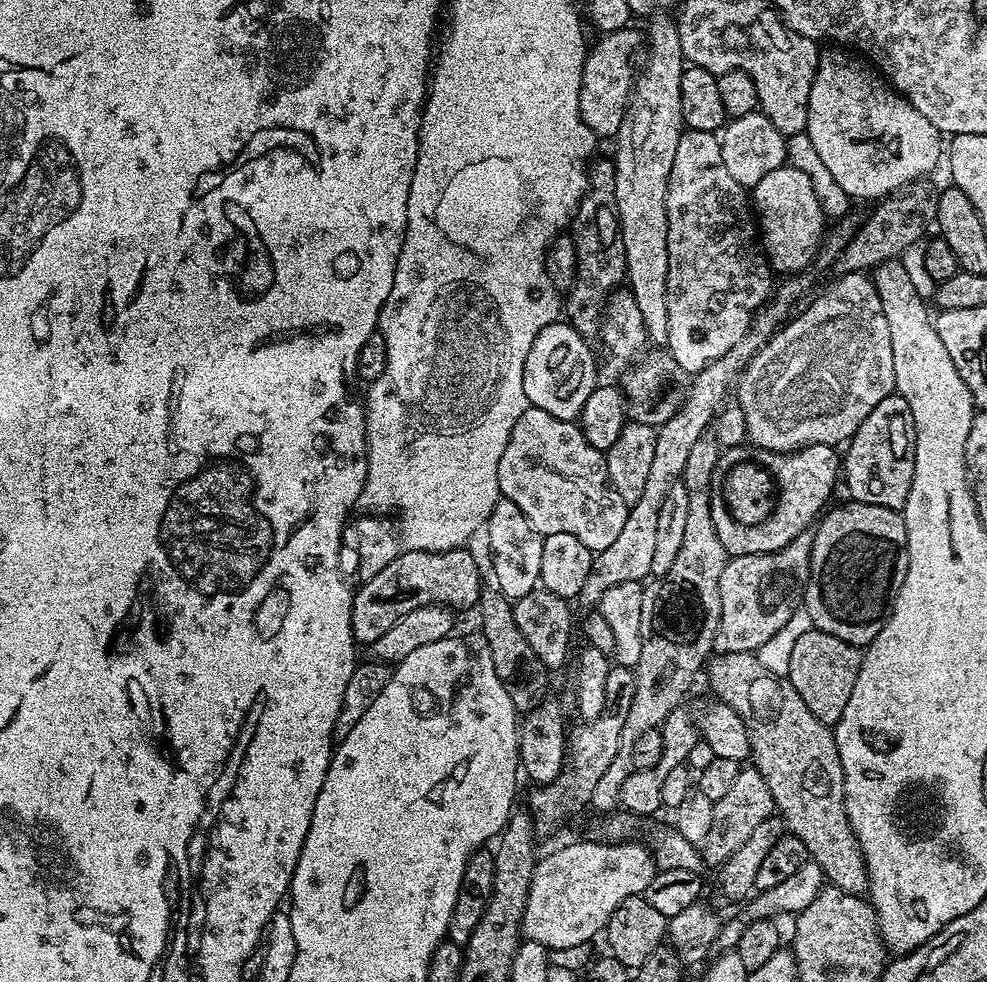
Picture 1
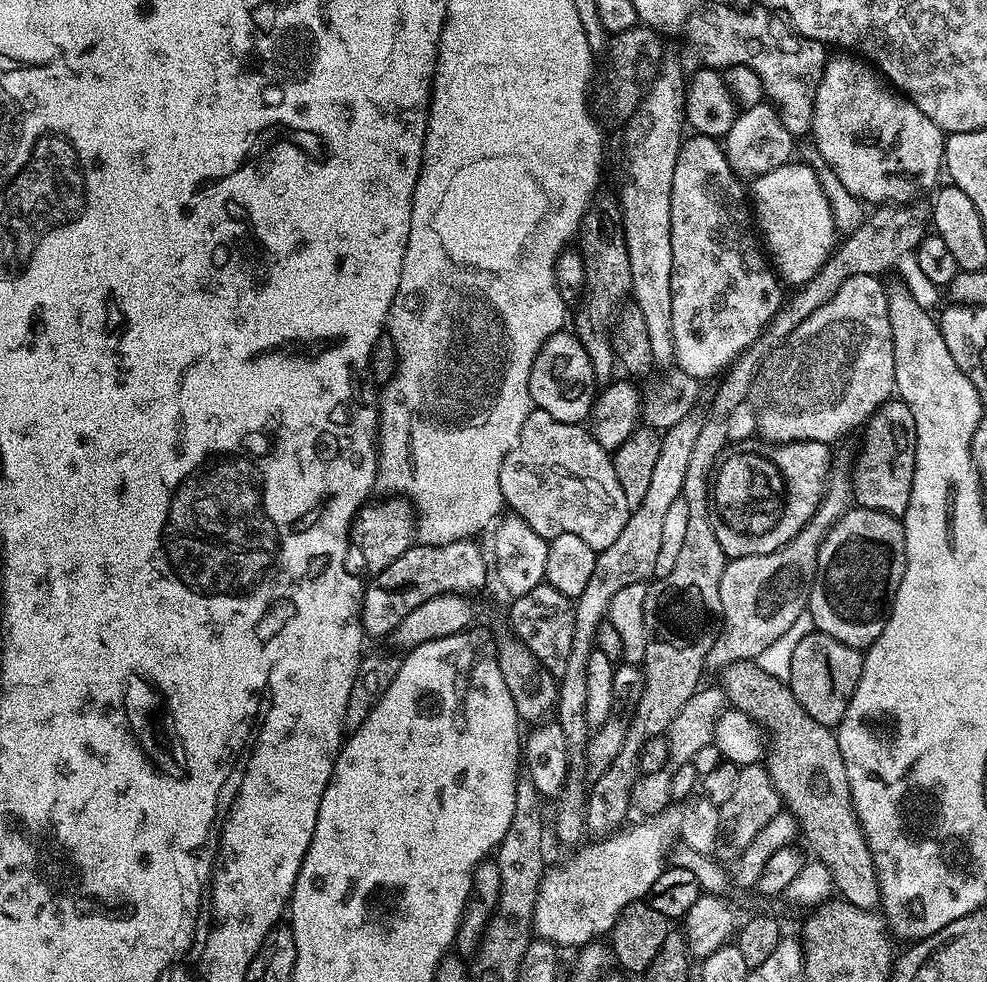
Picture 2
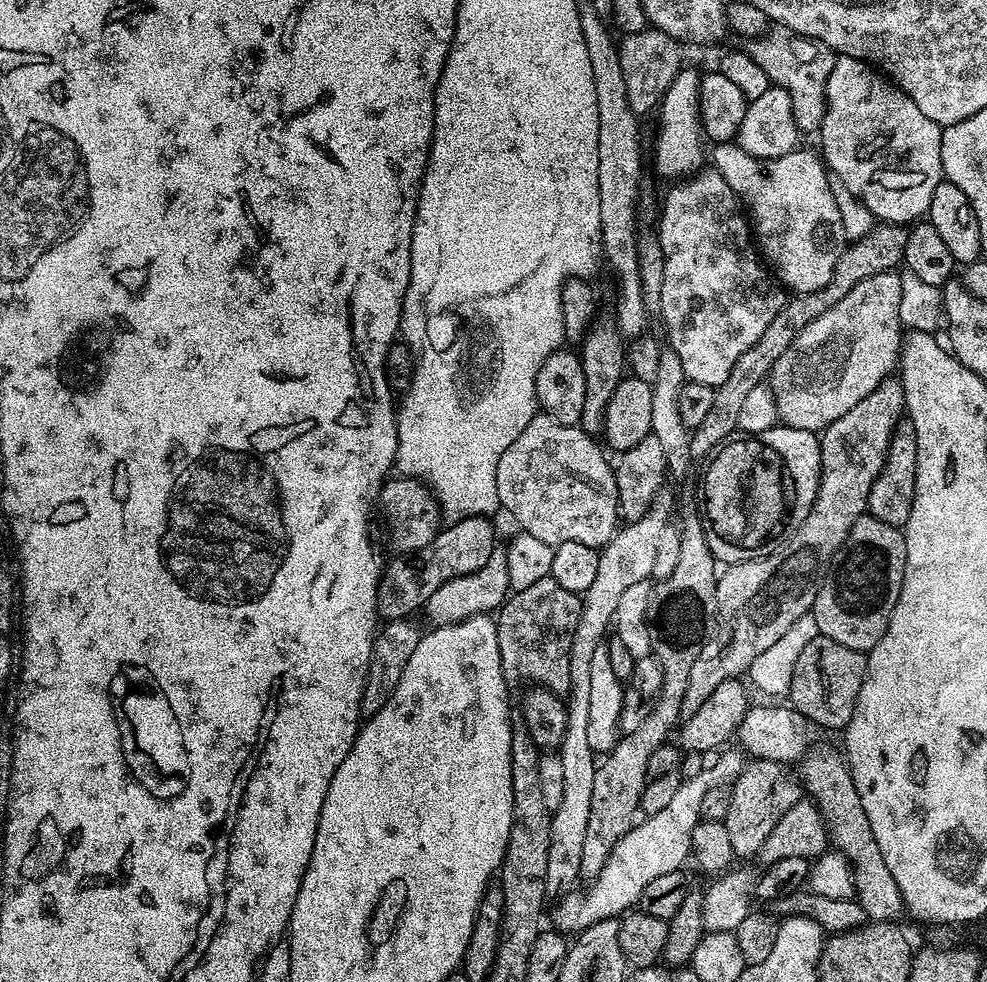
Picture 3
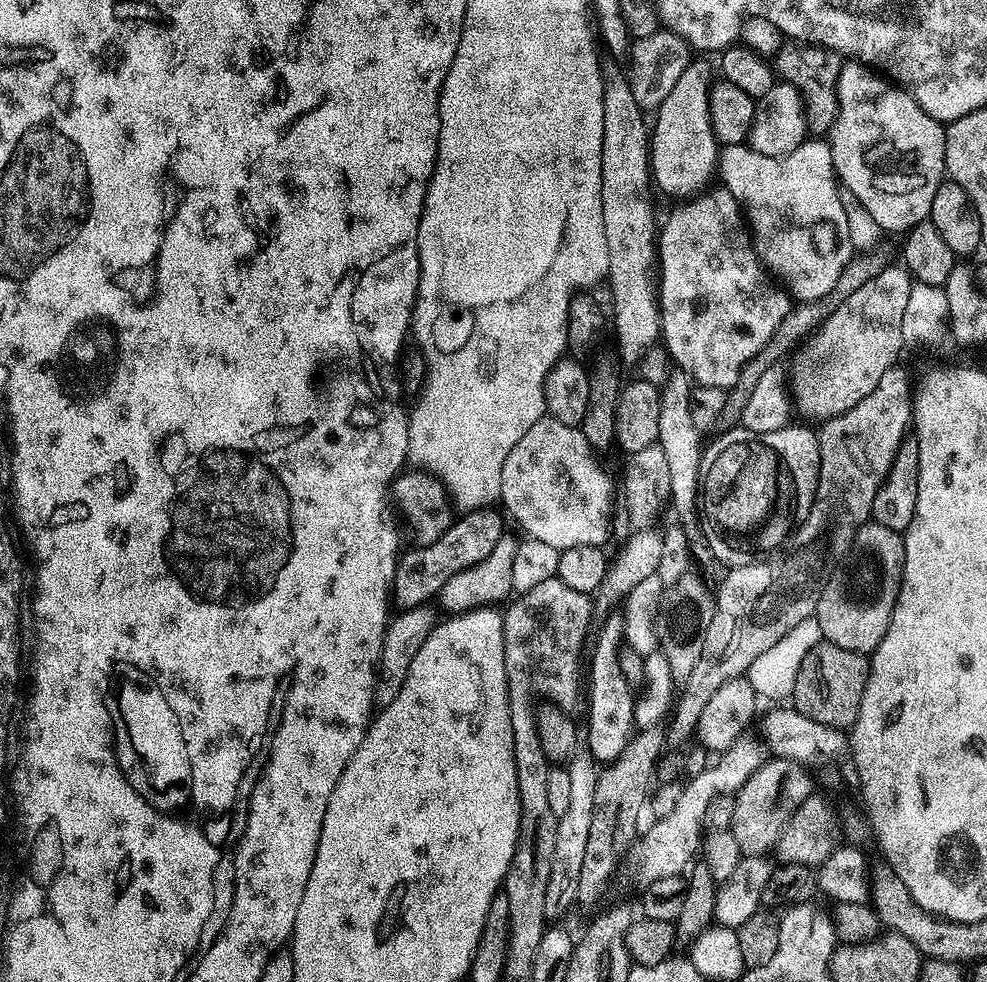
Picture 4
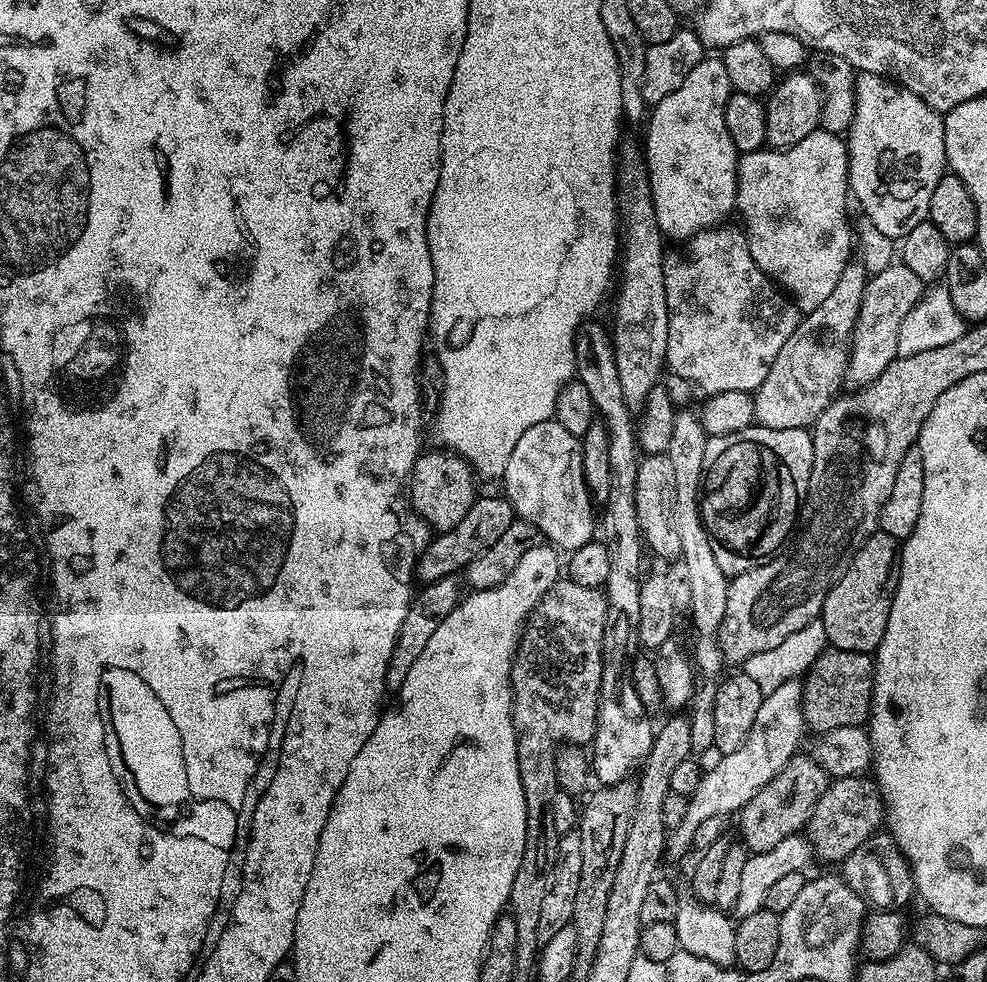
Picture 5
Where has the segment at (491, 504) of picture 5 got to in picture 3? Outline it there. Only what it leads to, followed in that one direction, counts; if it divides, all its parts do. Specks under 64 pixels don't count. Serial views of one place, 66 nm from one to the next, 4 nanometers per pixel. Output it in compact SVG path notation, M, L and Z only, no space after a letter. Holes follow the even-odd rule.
M468 516L464 520L449 523L418 551L397 555L397 560L389 563L380 577L376 603L379 615L385 621L411 617L411 612L419 613L423 609L430 594L434 594L442 582L450 582L462 574L470 574L486 566L486 558L490 558L490 554L498 547L496 528L492 522L487 516Z

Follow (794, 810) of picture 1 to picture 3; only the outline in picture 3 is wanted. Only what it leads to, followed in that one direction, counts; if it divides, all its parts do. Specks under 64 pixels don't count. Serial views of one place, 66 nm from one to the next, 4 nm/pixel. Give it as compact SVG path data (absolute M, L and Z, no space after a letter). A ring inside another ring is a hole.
M813 747L799 761L799 779L805 793L814 801L816 809L822 814L825 826L828 827L828 838L835 851L843 852L848 857L855 872L854 899L860 904L867 919L872 922L896 922L899 916L905 915L904 899L898 890L898 884L890 875L886 862L882 859L882 850L874 842L874 830L870 830L870 818L862 810L862 798L854 790L852 775L841 753L832 748Z

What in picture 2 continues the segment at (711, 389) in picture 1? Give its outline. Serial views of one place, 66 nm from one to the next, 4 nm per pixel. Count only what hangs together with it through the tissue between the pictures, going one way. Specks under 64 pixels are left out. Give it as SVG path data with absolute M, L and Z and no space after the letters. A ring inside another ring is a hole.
M689 418L678 422L661 435L658 463L654 466L654 475L650 477L650 487L647 488L645 497L642 498L637 508L629 511L626 526L622 526L622 534L618 534L614 546L606 546L606 550L596 554L594 574L590 574L590 582L586 582L586 590L582 590L582 594L574 600L576 605L574 642L570 642L570 654L566 657L566 670L558 678L559 688L554 715L562 738L566 738L568 743L568 780L564 783L564 790L558 797L560 809L556 812L556 840L568 848L575 849L581 843L579 840L586 836L584 826L585 772L586 749L590 735L586 722L586 666L590 663L590 654L596 651L598 626L606 619L610 610L610 602L614 602L614 594L618 594L618 590L622 590L625 586L645 583L655 573L658 549L662 546L662 525L670 506L674 506L674 502L679 500L682 494L682 481L686 478L690 450L694 450L694 442L698 438L699 429L700 420Z

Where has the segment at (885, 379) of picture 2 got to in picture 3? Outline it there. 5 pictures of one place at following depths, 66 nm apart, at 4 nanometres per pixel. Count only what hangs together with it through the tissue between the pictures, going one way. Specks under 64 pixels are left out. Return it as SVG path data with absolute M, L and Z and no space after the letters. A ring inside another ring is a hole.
M895 271L874 274L870 278L862 278L842 298L842 302L834 302L826 314L814 318L786 346L782 358L774 362L768 373L767 385L776 399L776 414L779 423L785 428L810 430L817 434L830 426L830 422L838 422L842 414L846 414L862 398L866 398L875 388L893 375L900 359L902 343L902 325L900 322L900 303L902 302L902 282Z

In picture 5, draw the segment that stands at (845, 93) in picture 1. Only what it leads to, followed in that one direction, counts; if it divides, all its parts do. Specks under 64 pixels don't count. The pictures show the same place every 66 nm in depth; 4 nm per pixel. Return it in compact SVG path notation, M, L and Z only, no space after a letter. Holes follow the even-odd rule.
M887 76L875 77L874 83L876 83L876 104L857 103L852 125L848 127L846 133L846 143L848 146L848 187L851 195L854 197L855 203L856 200L860 203L860 208L864 211L863 215L867 220L874 222L874 226L878 226L878 230L882 230L882 234L889 236L893 242L899 242L904 239L906 234L910 234L910 230L914 230L914 226L918 226L918 222L928 219L930 198L934 194L934 186L938 186L938 182L946 174L948 159L946 158L944 117L941 113L935 112L926 102L922 102L922 98L918 98L918 94L900 87L897 81L889 80Z

